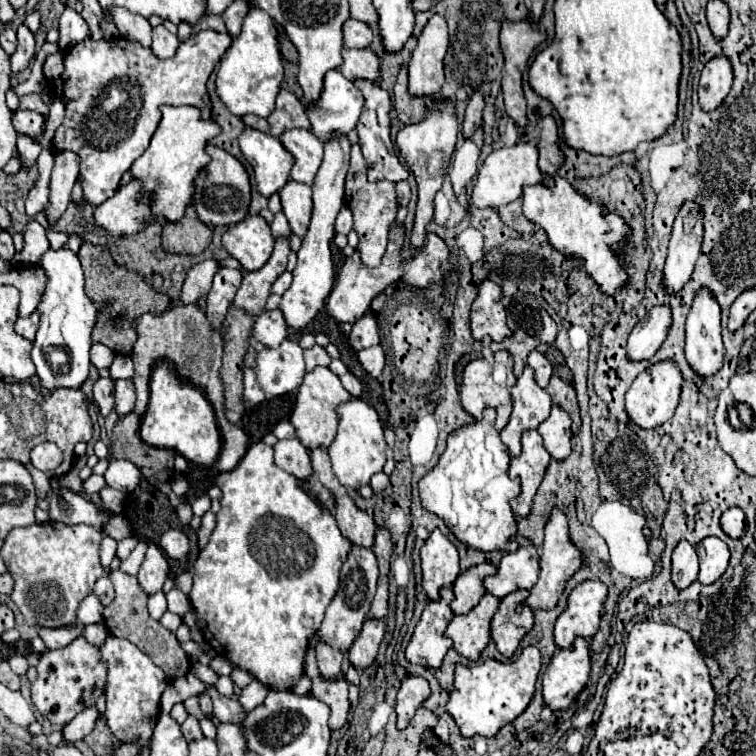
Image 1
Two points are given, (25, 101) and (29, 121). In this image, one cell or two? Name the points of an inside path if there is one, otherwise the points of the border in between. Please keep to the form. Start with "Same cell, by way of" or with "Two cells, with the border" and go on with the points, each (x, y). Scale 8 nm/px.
Two cells, with the border (18, 109), (22, 111), (30, 110), (36, 112), (37, 114), (40, 114), (41, 116), (43, 116), (43, 118), (46, 119)

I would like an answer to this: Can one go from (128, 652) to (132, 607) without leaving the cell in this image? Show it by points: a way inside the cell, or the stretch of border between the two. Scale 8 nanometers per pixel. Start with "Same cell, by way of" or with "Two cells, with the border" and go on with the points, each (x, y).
Two cells, with the border (110, 633), (113, 636), (126, 638), (129, 642), (133, 642), (141, 652), (144, 652), (151, 658), (153, 664), (166, 671), (169, 680)

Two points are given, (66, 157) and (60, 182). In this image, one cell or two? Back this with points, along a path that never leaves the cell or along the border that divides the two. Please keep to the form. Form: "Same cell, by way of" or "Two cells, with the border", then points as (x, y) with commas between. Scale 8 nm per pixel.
Same cell, by way of (65, 170)

